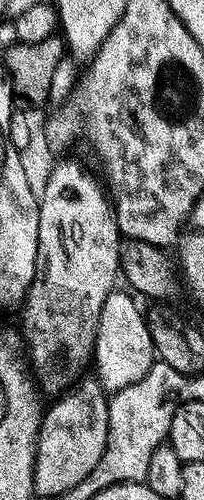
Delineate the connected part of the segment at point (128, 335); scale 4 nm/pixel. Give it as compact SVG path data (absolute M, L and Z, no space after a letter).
M114 290L103 302L103 310L99 310L99 326L93 343L92 367L97 367L95 378L99 381L106 393L119 392L139 382L151 370L155 362L152 336L149 333L149 324L146 313L128 291Z

